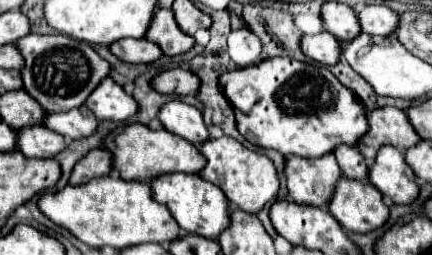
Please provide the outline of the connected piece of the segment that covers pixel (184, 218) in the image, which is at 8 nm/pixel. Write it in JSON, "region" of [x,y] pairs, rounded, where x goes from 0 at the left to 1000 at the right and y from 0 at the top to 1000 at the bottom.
{"region":[[[382,678],[359,710],[345,710],[354,780],[387,804],[414,890],[433,914],[456,914],[484,937],[502,937],[516,898],[530,890],[530,788],[507,733],[470,710],[451,678]]]}

